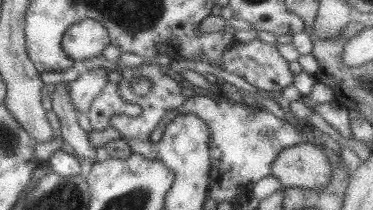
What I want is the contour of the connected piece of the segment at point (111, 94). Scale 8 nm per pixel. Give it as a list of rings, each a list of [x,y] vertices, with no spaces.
[[[107,83],[91,101],[86,115],[93,130],[109,127],[109,119],[114,114],[130,117],[140,115],[141,107],[135,103],[126,103],[117,92],[116,83]]]

